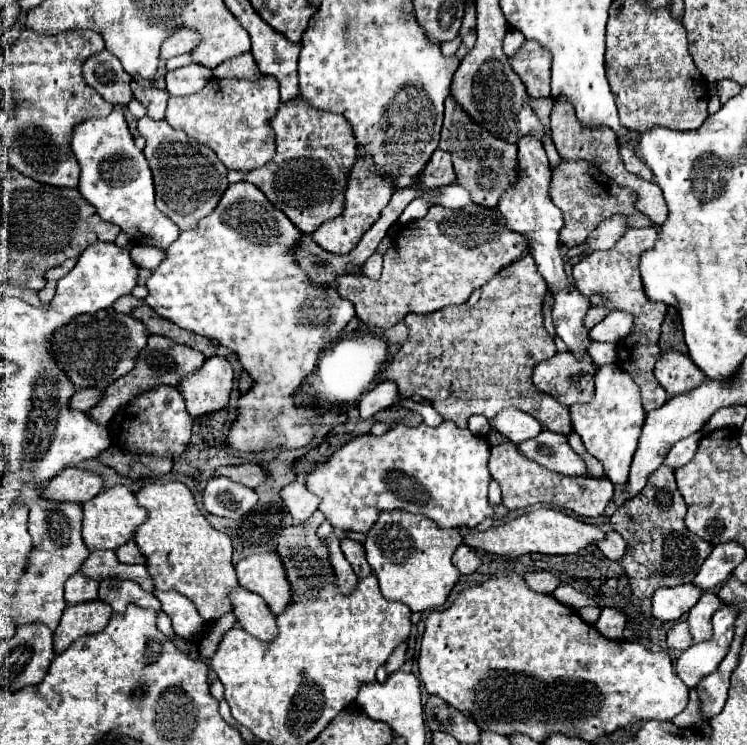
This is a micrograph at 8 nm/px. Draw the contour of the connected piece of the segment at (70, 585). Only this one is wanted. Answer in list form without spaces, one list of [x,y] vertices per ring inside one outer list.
[[[75,572],[73,576],[69,576],[69,582],[65,582],[65,600],[69,604],[95,600],[97,588],[99,588],[97,580],[85,576],[83,572]]]

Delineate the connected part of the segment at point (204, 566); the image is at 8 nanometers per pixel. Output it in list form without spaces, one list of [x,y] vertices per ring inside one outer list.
[[[151,482],[137,490],[135,498],[149,512],[133,538],[147,558],[147,570],[153,576],[155,588],[175,590],[187,596],[205,624],[213,624],[225,612],[231,612],[227,592],[237,588],[237,576],[231,564],[231,538],[215,530],[197,510],[193,492],[183,482]]]

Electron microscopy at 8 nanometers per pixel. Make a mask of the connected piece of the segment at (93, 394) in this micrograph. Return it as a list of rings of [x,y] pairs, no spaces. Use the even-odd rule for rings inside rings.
[[[83,388],[77,392],[77,396],[73,398],[73,406],[77,406],[79,410],[85,410],[89,412],[103,396],[103,390],[97,390],[97,388]]]

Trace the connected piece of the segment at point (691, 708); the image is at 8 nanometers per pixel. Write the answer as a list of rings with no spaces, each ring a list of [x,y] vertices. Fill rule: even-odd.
[[[693,688],[689,694],[687,708],[681,714],[677,714],[677,718],[673,718],[673,724],[681,726],[681,728],[701,728],[705,722],[707,720],[701,714],[701,700],[697,694],[697,688]]]

